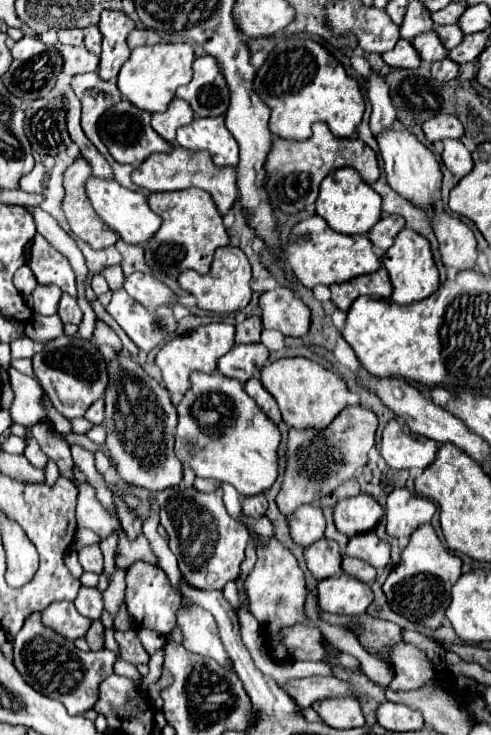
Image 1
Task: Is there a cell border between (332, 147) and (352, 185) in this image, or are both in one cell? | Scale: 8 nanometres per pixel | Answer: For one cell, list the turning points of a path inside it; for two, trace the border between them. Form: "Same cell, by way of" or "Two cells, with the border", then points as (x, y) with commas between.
Two cells, with the border (315, 204), (319, 195), (319, 186), (324, 177), (327, 177), (336, 169), (344, 167), (354, 168), (360, 174), (360, 177), (372, 186)

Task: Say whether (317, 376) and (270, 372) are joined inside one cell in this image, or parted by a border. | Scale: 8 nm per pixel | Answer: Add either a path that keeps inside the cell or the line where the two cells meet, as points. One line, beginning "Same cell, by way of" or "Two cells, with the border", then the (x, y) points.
Same cell, by way of (294, 376)

